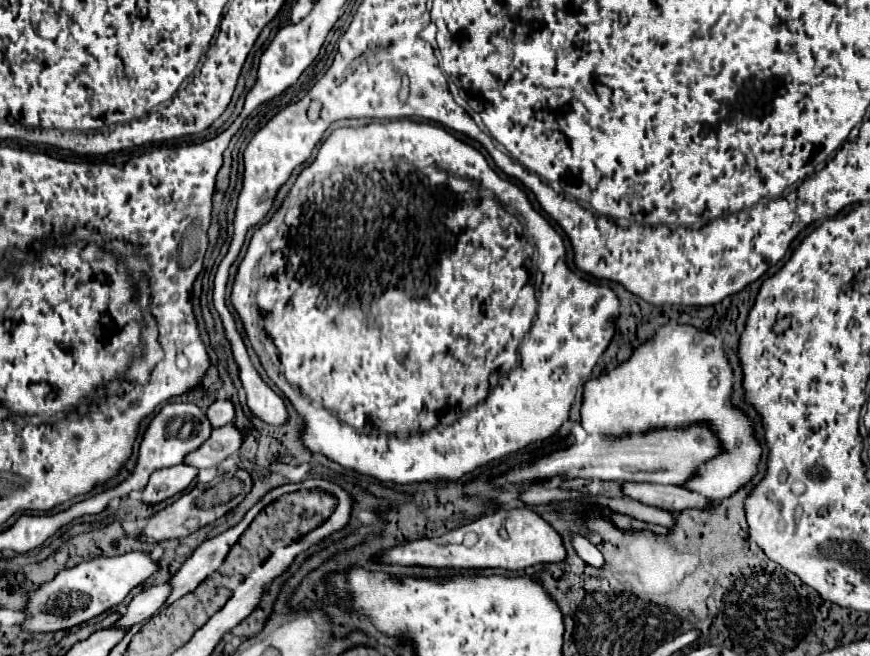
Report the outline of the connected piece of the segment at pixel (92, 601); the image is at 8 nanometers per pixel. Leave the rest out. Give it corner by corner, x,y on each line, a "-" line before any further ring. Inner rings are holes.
129,552
115,558
93,558
73,568
61,570
51,582
43,582
37,590
27,594
27,606
23,608
25,620
23,632
57,632
79,626
111,606
119,604
137,584
157,572
159,564
149,558
147,552

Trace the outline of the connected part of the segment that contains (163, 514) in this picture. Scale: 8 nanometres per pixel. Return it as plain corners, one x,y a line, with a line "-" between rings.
193,488
191,492
183,494
179,500
169,504
167,508
155,512
147,520
141,534
145,538
153,538
157,542
167,540
167,538
183,538
183,536
203,528
205,524
215,522
217,518
221,518
235,506
235,500
231,500
227,504
219,504
215,508
203,510
195,504
197,496
199,496
199,488

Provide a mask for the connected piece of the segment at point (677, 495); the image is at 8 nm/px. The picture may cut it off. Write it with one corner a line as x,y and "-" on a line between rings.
625,482
623,484
625,496
657,506
663,510
685,510
685,508
705,508
711,500
707,500
701,494
689,492
679,486
663,486
663,484
637,484
637,482

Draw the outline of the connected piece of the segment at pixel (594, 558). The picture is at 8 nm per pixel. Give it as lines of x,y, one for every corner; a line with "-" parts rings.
573,534
571,536
571,544
575,548
575,552
579,554
579,558
583,558
587,564
591,566
603,566
603,556
601,552
585,538
585,536
579,536
579,534

